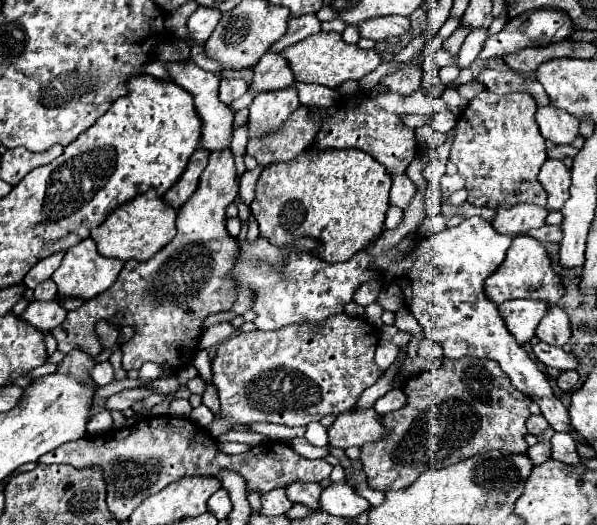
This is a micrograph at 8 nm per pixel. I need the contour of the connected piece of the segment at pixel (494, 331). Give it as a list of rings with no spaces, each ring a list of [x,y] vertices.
[[[483,217],[465,219],[457,227],[439,231],[439,233],[429,235],[429,237],[421,235],[415,249],[409,251],[399,261],[395,257],[397,249],[393,247],[383,257],[377,257],[377,259],[369,257],[367,251],[363,249],[363,251],[355,253],[345,263],[327,265],[325,261],[321,261],[319,257],[315,257],[311,253],[311,249],[315,249],[317,245],[309,237],[303,237],[297,243],[297,247],[291,249],[291,253],[285,253],[285,249],[279,249],[279,247],[271,245],[267,239],[259,237],[255,243],[249,243],[249,241],[241,243],[237,263],[235,263],[235,269],[233,269],[233,281],[237,283],[237,291],[239,291],[241,283],[251,283],[253,285],[255,295],[257,295],[257,301],[253,305],[253,311],[257,313],[255,325],[257,325],[257,329],[263,329],[263,331],[281,329],[281,327],[293,325],[293,323],[297,323],[297,325],[299,323],[317,323],[317,325],[321,325],[329,315],[343,313],[343,307],[353,299],[353,293],[361,283],[371,281],[371,279],[381,279],[383,283],[397,281],[399,287],[403,289],[405,303],[407,303],[411,315],[423,327],[425,337],[429,337],[433,341],[439,341],[445,349],[447,359],[475,357],[475,359],[493,359],[493,361],[497,361],[499,367],[509,375],[511,383],[541,407],[541,413],[547,419],[547,423],[553,427],[553,431],[573,433],[571,417],[569,417],[567,409],[563,407],[563,403],[553,395],[551,385],[547,381],[547,375],[539,371],[539,365],[525,353],[525,349],[507,331],[507,327],[505,327],[505,323],[503,323],[503,319],[497,311],[497,305],[485,297],[485,291],[483,291],[485,277],[495,273],[495,269],[503,263],[509,245],[511,245],[511,237],[495,233],[493,225],[489,221],[485,221]]]

